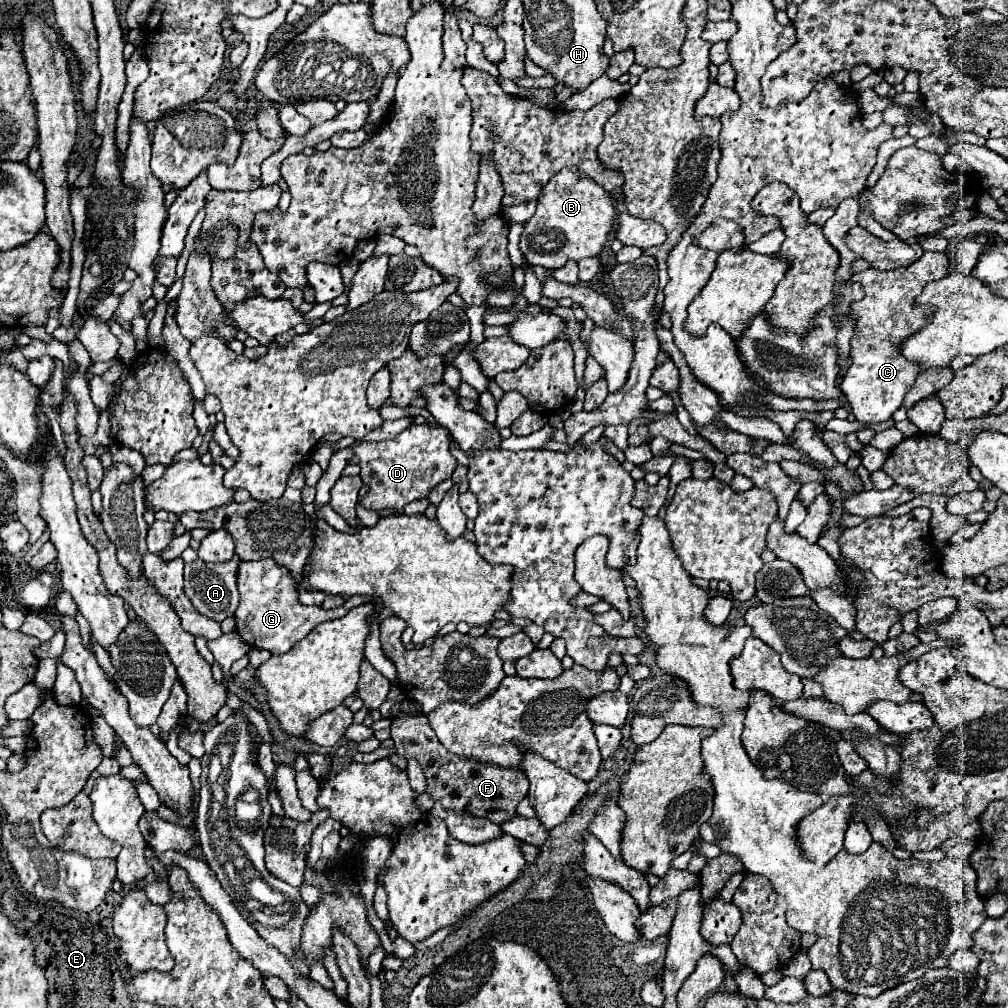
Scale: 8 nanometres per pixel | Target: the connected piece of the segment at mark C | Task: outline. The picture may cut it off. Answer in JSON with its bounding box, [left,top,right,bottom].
[841,252,951,422]

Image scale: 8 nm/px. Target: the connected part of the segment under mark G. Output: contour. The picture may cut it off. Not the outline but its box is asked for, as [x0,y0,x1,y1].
[235,558,373,654]

